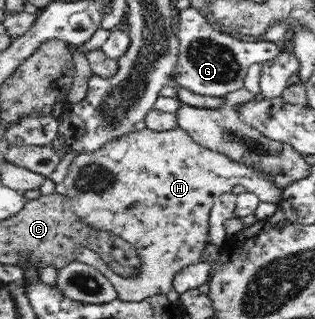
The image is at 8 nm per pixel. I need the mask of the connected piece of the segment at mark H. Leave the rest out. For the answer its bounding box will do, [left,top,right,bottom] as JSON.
[64,127,281,302]

